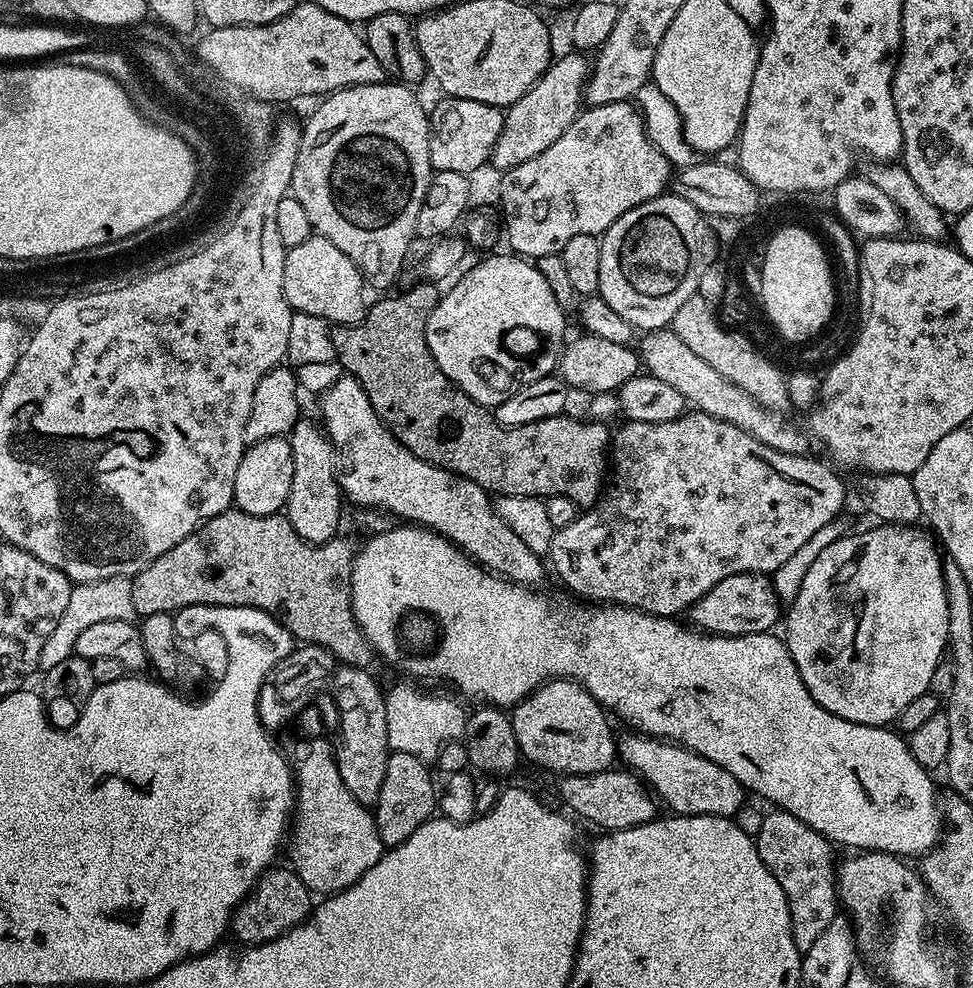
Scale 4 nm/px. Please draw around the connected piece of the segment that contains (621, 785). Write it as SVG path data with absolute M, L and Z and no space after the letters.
M616 771L596 772L592 776L586 774L561 775L557 779L560 781L557 782L556 788L560 791L561 802L565 804L563 807L569 813L577 812L582 819L597 824L600 830L633 828L657 819L658 804L648 785L634 772Z

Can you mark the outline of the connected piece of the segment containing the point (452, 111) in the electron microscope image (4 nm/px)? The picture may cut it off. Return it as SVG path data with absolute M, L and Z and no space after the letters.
M457 96L440 98L436 109L430 112L428 141L430 142L430 162L436 172L454 170L472 174L475 168L487 165L492 151L502 134L504 112L486 102L463 100Z

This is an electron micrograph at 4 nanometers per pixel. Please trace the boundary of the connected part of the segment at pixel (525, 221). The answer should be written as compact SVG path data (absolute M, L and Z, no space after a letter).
M623 100L622 102L610 102L606 106L594 106L593 108L585 107L583 111L581 111L580 115L576 117L576 121L569 126L567 130L562 134L562 138L558 138L558 142L553 142L551 146L546 146L546 150L542 150L542 154L538 154L538 158L530 158L530 162L522 162L522 166L514 166L509 172L503 173L502 179L504 180L500 184L500 204L499 207L502 209L502 228L506 233L506 240L508 236L508 244L513 253L517 256L522 256L525 258L537 258L536 256L552 256L555 257L561 250L566 246L566 242L570 242L570 238L574 238L578 234L590 234L591 236L600 236L605 232L605 230L610 227L614 222L618 222L618 218L622 218L622 214L626 214L626 210L630 210L634 206L642 206L642 202L646 202L650 198L654 198L655 196L665 195L667 186L669 187L670 181L674 176L674 168L672 164L670 164L666 157L659 152L659 150L652 144L650 138L647 136L644 130L644 120L639 111L629 101Z

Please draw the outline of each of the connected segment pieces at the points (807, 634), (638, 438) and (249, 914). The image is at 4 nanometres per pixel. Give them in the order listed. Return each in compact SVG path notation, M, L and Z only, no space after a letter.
M880 522L872 527L876 528L842 535L818 554L802 578L798 598L787 609L786 643L806 690L830 714L859 724L888 726L899 721L914 698L933 687L936 667L949 647L948 607L937 541L920 526Z
M688 410L688 411L685 411L685 413L684 413L684 415L682 415L682 416L679 416L679 417L678 417L678 418L674 418L674 419L673 419L673 420L671 420L671 421L670 421L670 422L654 422L654 423L653 423L653 424L651 424L651 423L650 423L650 422L638 422L638 421L637 421L637 420L628 420L628 421L627 421L627 422L624 422L624 425L622 425L622 426L621 426L621 428L620 428L620 429L618 429L618 430L617 430L617 432L616 432L616 429L615 429L615 432L614 432L614 435L613 435L613 436L612 436L612 437L611 437L611 440L610 440L610 479L609 479L609 480L608 480L608 481L607 481L607 484L606 484L606 487L605 487L605 489L604 489L604 491L603 491L603 493L602 493L602 495L601 495L601 497L600 497L600 499L599 499L599 500L597 500L597 501L596 501L596 503L595 503L595 504L593 504L593 505L592 505L592 507L591 507L591 508L589 508L589 509L587 509L587 511L585 511L585 512L584 512L584 513L583 513L583 514L581 514L581 515L580 515L580 516L579 516L579 517L578 517L578 518L577 518L577 519L576 519L576 520L575 520L575 521L574 521L574 522L570 522L570 526L562 526L562 527L561 527L561 528L557 528L557 529L555 529L555 531L553 531L553 534L552 534L552 541L551 541L551 542L550 542L550 550L549 550L549 551L548 551L548 552L547 552L547 554L546 554L546 556L547 556L547 559L548 559L548 560L549 560L549 561L550 561L550 564L551 564L551 560L550 560L550 559L552 559L552 564L553 564L553 566L554 566L554 567L556 567L556 572L557 572L557 574L558 574L558 575L560 575L560 580L561 580L561 582L562 582L562 583L564 583L564 584L565 584L565 586L566 586L566 587L568 587L568 588L569 588L569 590L570 590L570 591L572 591L572 592L577 592L577 594L578 594L578 595L580 595L580 596L585 596L585 598L586 598L586 599L588 599L588 600L585 600L585 601L588 601L588 602L599 602L599 603L600 603L600 604L601 604L601 605L604 605L604 606L607 606L607 605L609 605L609 604L622 604L622 605L624 605L624 607L626 607L626 608L636 608L636 609L637 609L637 610L638 610L638 611L639 611L639 612L649 612L649 614L651 614L651 615L652 615L652 616L670 616L670 617L673 617L673 618L676 618L676 617L679 617L679 616L680 616L680 615L681 615L681 614L680 614L680 613L679 613L679 612L680 612L680 611L682 611L682 610L683 610L683 608L684 608L684 611L685 611L685 610L688 610L688 609L691 609L691 607L692 607L692 605L694 605L694 604L696 604L696 603L698 603L698 602L699 602L699 601L700 601L700 600L701 600L701 599L702 599L702 597L704 597L704 596L705 596L705 594L707 594L707 592L709 592L709 591L710 591L710 590L714 590L714 586L718 586L718 582L722 582L722 578L730 578L730 577L731 577L731 576L733 576L733 575L734 575L734 574L742 574L742 573L743 573L743 572L759 572L759 573L761 573L761 574L771 574L771 573L773 573L773 572L776 572L776 571L777 571L777 570L778 570L778 566L782 566L782 562L786 562L786 558L790 558L790 554L794 554L794 553L796 553L796 552L797 552L797 550L799 550L799 548L800 548L800 547L802 547L802 545L804 545L804 543L805 543L805 542L806 542L806 541L808 541L808 539L809 539L809 538L810 538L810 537L812 537L812 535L814 535L814 533L816 533L816 532L817 532L817 531L818 531L818 530L822 530L822 526L826 526L826 525L827 525L827 524L831 524L831 523L833 523L833 521L835 521L835 520L836 520L836 519L837 519L837 517L839 517L839 516L836 516L836 515L838 515L838 514L839 514L839 512L840 512L840 511L842 511L842 510L843 510L843 508L844 508L844 484L843 484L843 482L842 482L842 481L840 481L840 476L839 476L839 474L840 474L840 475L841 475L841 473L840 473L840 472L839 472L839 471L837 471L837 469L836 469L836 468L835 468L835 467L832 467L832 466L829 466L829 465L828 465L828 464L827 464L827 463L825 463L825 461L824 461L824 460L823 460L823 459L821 459L821 460L822 460L822 461L820 461L820 460L815 460L815 458L814 458L814 457L812 457L812 456L808 456L808 455L809 455L809 454L797 454L797 453L794 453L794 452L779 452L779 451L778 451L778 450L774 450L774 449L773 449L773 448L771 448L771 447L770 447L770 446L766 446L766 442L758 442L758 438L754 438L754 437L753 437L753 436L751 436L751 434L749 434L749 433L748 433L748 432L747 432L747 431L746 431L746 430L742 430L742 429L741 429L741 428L739 428L739 427L738 427L738 426L734 426L734 425L733 425L733 424L731 424L731 423L730 423L730 422L726 422L726 421L725 421L725 420L723 420L723 419L722 419L722 418L714 418L714 417L713 417L713 416L711 416L711 415L710 415L710 414L706 414L706 413L705 413L705 412L698 412L698 411L695 411L695 410Z
M273 866L265 871L256 887L240 901L239 908L232 914L230 932L240 939L237 941L241 945L265 944L268 940L284 936L291 928L307 920L313 907L313 893L308 891L295 870L288 866Z

